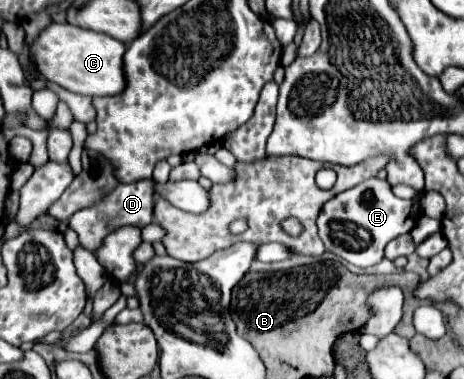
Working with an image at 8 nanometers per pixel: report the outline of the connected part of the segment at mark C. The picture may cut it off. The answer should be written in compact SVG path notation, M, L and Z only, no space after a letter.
M49 24L35 40L37 70L61 88L83 96L115 96L125 90L123 54L127 46L107 34L71 24Z

